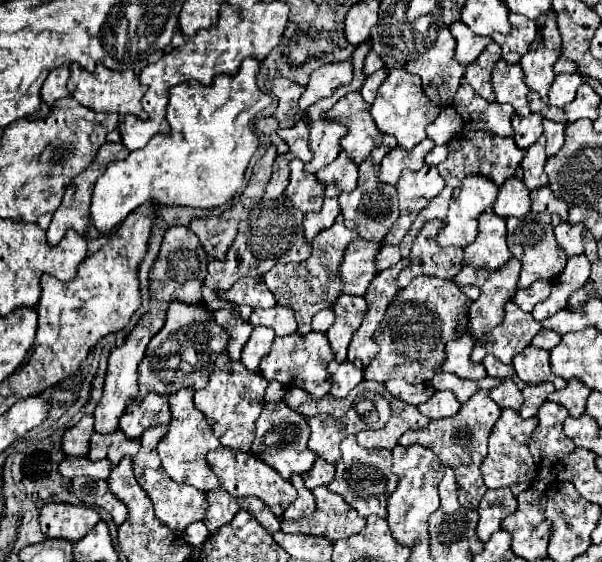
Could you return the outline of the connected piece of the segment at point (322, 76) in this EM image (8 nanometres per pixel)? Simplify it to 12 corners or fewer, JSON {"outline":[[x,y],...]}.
{"outline":[[353,64],[317,68],[301,96],[301,110],[351,84]]}

